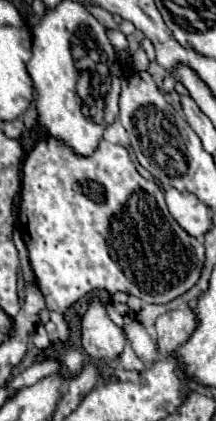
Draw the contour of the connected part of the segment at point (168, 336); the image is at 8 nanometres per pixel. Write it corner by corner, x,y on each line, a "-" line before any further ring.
176,309
160,315
156,319
156,333
158,333
158,353
162,357
170,355
174,347
180,347
188,337
190,331
194,331
194,313
192,309

